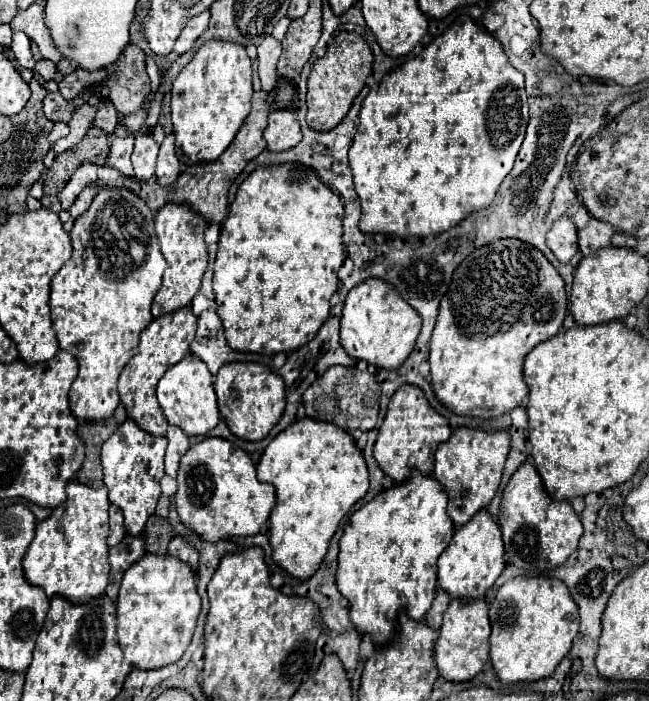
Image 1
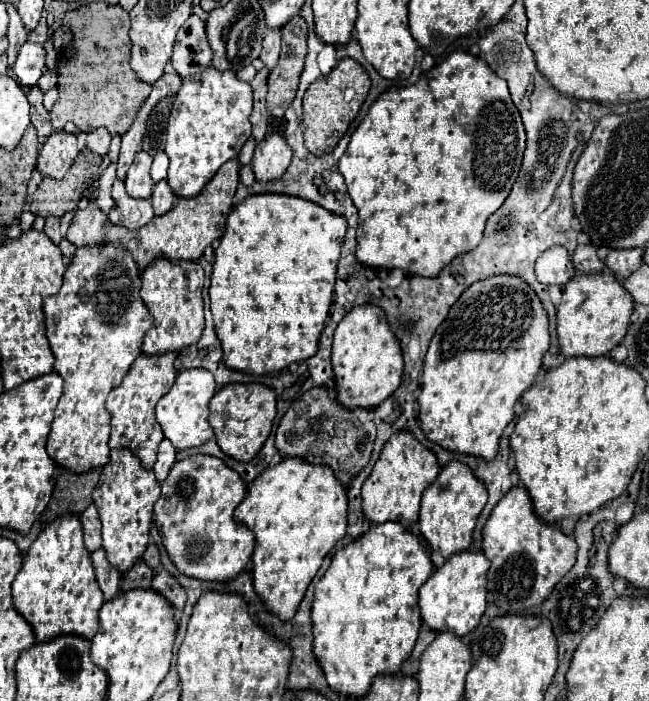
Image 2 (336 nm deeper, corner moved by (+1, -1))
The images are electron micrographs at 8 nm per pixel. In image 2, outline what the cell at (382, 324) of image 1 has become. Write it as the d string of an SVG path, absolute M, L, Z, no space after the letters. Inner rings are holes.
M375 305L353 307L335 329L333 347L333 373L335 389L341 405L353 407L377 407L383 403L401 383L403 353L393 331L389 331L387 315Z

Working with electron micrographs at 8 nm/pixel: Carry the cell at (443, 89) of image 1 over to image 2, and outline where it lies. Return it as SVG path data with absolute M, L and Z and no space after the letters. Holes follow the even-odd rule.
M453 51L443 63L435 65L431 71L425 71L421 79L409 87L389 87L383 91L375 103L369 107L367 117L359 123L359 127L351 135L351 143L345 151L345 155L339 161L339 171L345 177L347 191L359 211L359 229L357 229L357 259L371 267L383 267L383 269L403 269L407 275L423 275L423 277L435 277L453 257L471 251L479 245L485 221L491 213L495 213L503 201L507 199L525 151L525 129L521 123L521 115L517 107L511 101L507 81L501 79L495 71L489 71L489 65L481 57L473 57L465 51Z

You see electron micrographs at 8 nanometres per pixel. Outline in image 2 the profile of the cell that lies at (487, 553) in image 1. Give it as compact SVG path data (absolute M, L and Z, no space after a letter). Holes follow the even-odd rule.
M461 551L453 559L445 561L431 579L419 589L421 619L435 631L453 631L455 635L467 635L479 625L487 607L487 571L491 563L483 551Z

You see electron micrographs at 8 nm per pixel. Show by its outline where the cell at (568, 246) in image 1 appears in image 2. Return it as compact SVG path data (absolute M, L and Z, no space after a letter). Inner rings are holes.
M555 245L539 255L535 263L535 273L541 283L563 287L575 275L575 267L569 259L567 249L563 245Z

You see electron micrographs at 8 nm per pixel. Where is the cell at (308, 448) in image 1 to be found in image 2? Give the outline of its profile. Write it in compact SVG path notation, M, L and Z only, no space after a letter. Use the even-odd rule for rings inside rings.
M281 459L275 465L269 465L249 487L245 499L235 509L235 517L255 533L255 553L253 553L253 583L259 597L265 601L267 609L275 615L281 615L283 621L289 621L311 579L323 563L323 557L333 549L333 545L343 539L347 529L349 499L347 491L337 483L337 477L329 467L315 463L305 463L305 459Z

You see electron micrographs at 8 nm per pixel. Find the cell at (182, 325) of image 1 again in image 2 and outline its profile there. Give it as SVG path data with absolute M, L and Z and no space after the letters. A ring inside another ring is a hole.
M167 351L161 355L139 355L135 363L131 365L129 373L117 385L109 397L107 397L107 409L111 411L111 439L109 447L125 447L133 455L141 459L141 465L147 469L153 469L155 457L157 457L157 447L163 441L163 431L161 425L155 419L155 405L157 401L171 389L177 377L175 369L175 359L177 353Z

